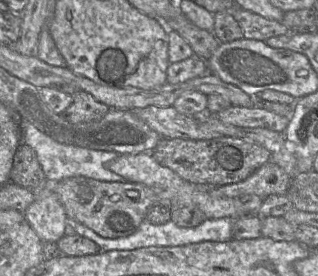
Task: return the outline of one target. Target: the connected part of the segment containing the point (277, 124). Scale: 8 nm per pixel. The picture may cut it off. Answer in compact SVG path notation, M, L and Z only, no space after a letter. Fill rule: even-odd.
M231 105L215 116L226 124L247 128L267 128L280 133L285 132L290 121L289 116L282 116L256 106Z

